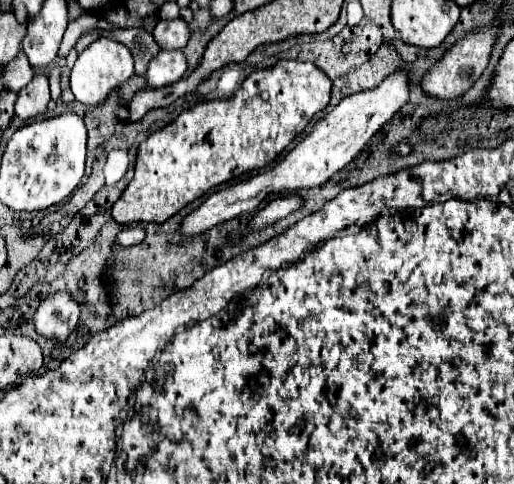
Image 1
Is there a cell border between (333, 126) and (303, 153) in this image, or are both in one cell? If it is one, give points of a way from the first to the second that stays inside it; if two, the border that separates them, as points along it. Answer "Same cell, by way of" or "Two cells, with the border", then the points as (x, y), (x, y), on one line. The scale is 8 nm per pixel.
Same cell, by way of (317, 137)

